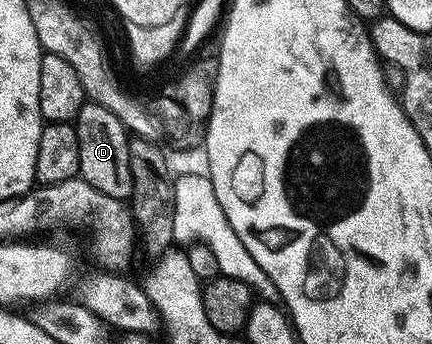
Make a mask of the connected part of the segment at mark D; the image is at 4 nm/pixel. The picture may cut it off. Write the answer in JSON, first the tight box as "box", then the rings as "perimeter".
{"box":[73,102,132,200],"perimeter":[[[87,102],[83,104],[77,120],[73,121],[76,138],[80,142],[80,166],[78,176],[87,180],[96,190],[117,200],[126,200],[132,190],[130,169],[130,142],[126,128],[104,106]]]}

